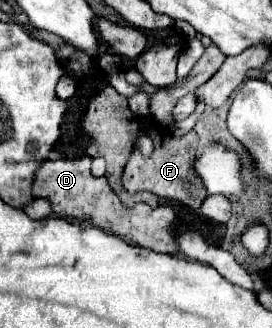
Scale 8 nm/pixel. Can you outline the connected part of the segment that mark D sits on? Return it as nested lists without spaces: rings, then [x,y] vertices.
[[[81,156],[77,160],[45,160],[43,166],[37,168],[35,180],[33,180],[33,194],[39,198],[47,198],[51,202],[53,214],[61,218],[75,218],[79,222],[87,222],[95,228],[101,228],[103,232],[121,236],[123,240],[141,246],[151,248],[155,252],[165,254],[179,254],[177,238],[175,238],[176,215],[174,209],[167,204],[151,208],[149,204],[137,204],[133,208],[125,208],[123,202],[119,202],[119,196],[109,188],[105,178],[95,178],[89,170],[91,158]]]

